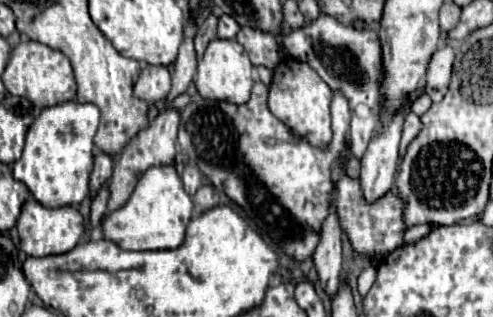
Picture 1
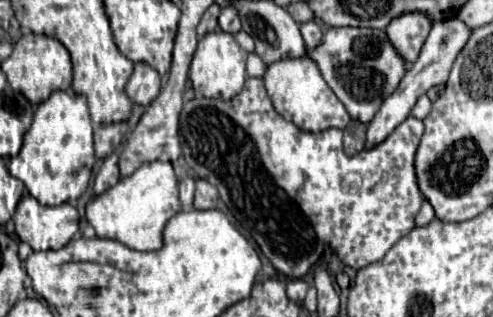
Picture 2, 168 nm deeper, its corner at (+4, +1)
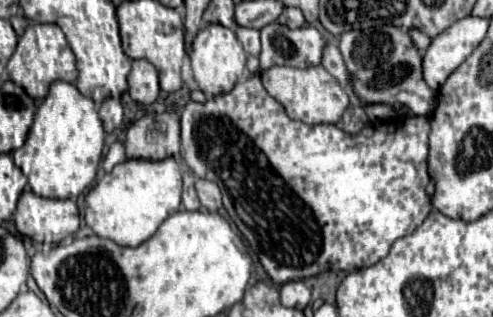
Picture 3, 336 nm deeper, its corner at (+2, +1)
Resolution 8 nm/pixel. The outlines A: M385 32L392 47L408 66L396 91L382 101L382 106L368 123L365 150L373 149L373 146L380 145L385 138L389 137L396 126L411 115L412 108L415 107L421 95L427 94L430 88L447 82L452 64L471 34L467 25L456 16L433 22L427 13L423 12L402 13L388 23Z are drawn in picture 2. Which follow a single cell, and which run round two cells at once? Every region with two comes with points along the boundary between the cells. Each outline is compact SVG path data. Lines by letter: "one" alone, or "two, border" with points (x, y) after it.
A: two, border (433, 22), (419, 54), (408, 65)

